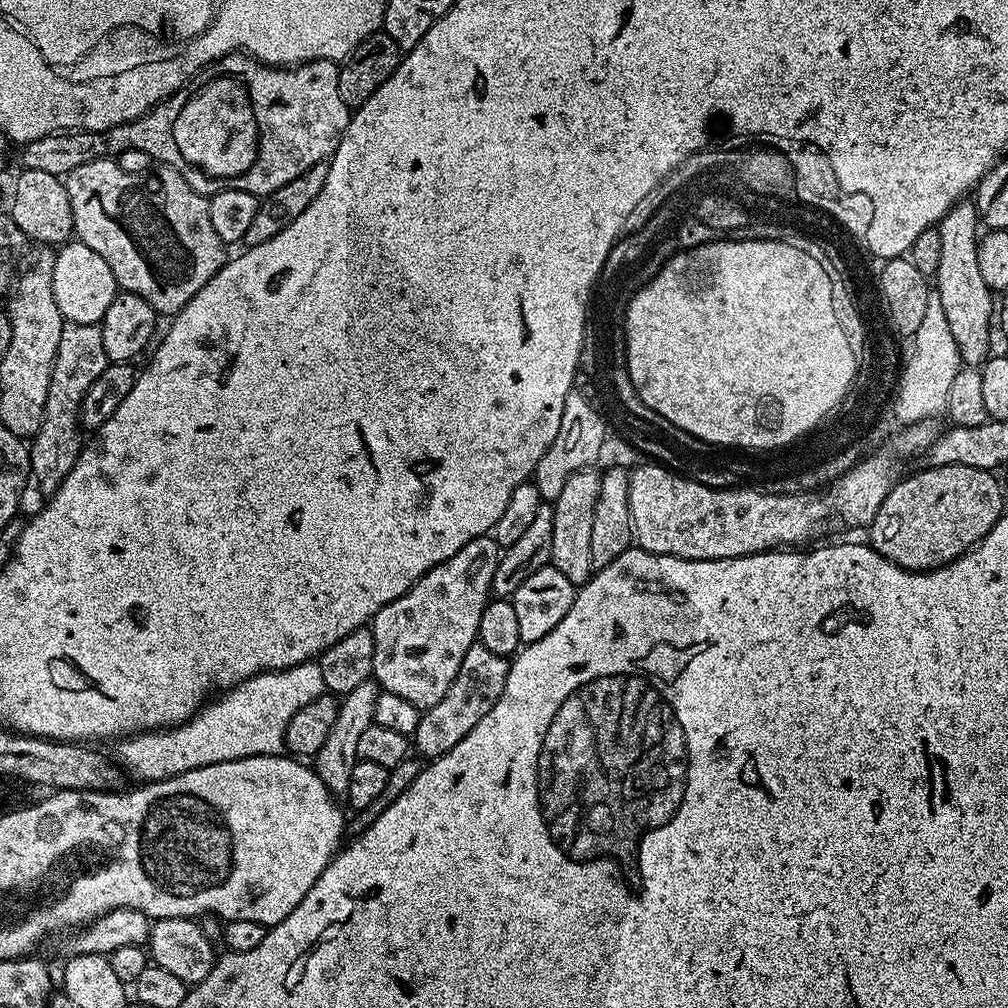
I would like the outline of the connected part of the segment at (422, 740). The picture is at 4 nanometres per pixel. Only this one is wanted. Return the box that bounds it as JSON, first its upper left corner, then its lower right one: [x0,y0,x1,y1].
[414,642,509,762]

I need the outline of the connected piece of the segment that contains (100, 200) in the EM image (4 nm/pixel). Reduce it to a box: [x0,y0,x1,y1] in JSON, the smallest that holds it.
[64,158,226,318]

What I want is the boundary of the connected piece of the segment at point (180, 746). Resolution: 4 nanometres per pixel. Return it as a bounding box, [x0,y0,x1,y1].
[118,660,325,782]

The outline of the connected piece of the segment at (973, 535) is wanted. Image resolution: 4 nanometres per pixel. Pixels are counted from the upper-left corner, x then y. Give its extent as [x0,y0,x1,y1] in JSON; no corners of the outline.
[866,464,1005,572]

